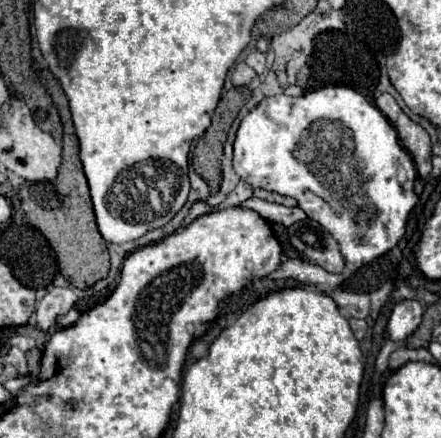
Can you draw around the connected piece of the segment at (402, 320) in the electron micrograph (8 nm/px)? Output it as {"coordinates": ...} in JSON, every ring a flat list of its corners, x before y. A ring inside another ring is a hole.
{"coordinates":[[400,301,400,303,396,303,394,309,392,309,388,327,386,327,386,335,392,341,404,341,420,325,422,313,424,313,424,309,418,301]]}

